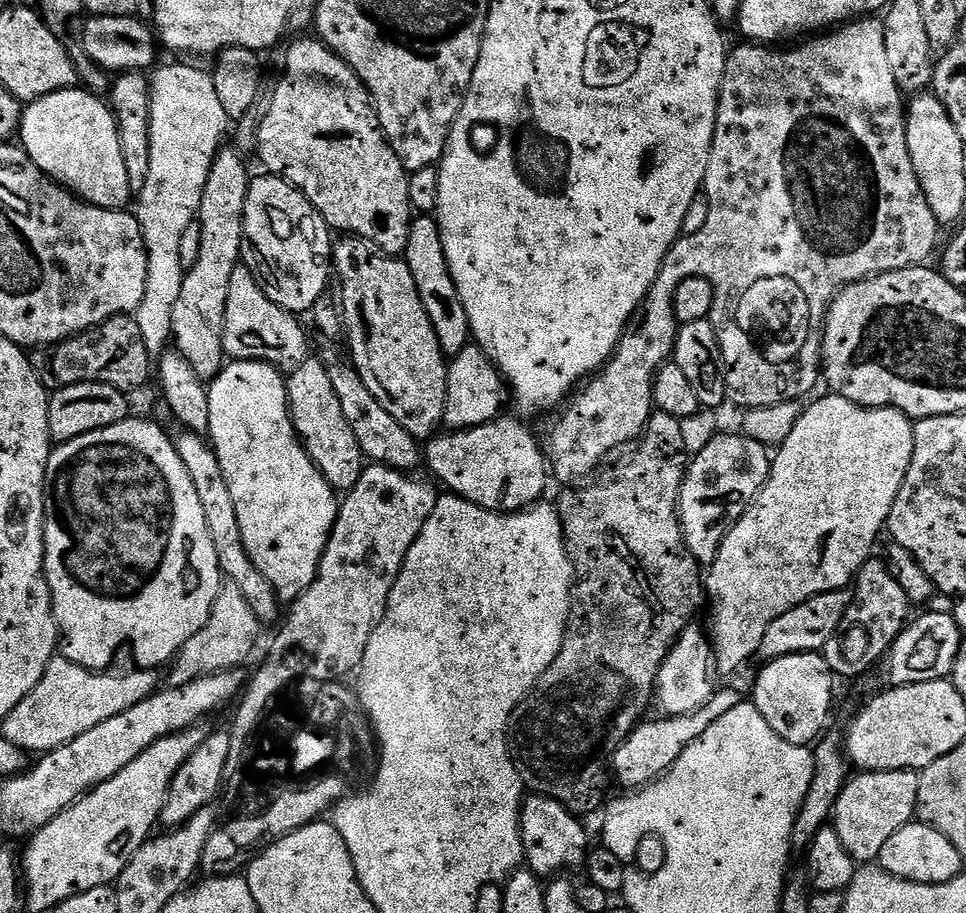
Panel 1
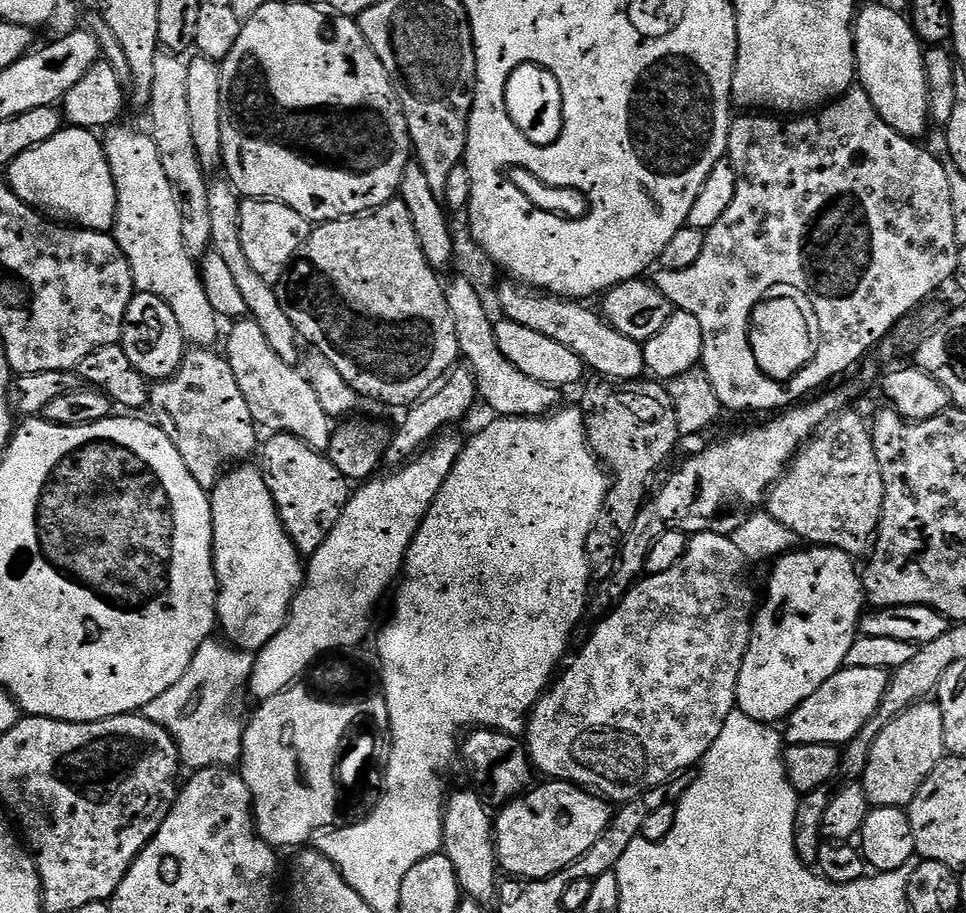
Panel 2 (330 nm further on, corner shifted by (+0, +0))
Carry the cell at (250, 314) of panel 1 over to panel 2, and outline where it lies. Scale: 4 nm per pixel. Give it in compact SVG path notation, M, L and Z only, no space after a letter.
M241 318L235 321L231 327L229 332L227 329L226 339L223 341L223 344L225 343L223 351L230 362L230 370L234 370L238 390L242 390L242 394L246 398L246 406L250 406L252 421L255 422L257 429L264 431L265 428L265 433L268 434L285 432L306 442L306 446L327 453L331 444L334 420L333 417L326 414L326 410L322 410L322 401L318 399L318 394L314 394L314 386L310 386L307 376L296 364L282 362L282 358L278 358L278 354L274 354L274 350L270 350L270 342L266 342L266 334L262 334L262 326L258 326L256 320Z

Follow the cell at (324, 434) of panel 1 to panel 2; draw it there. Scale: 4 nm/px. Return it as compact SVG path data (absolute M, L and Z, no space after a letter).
M277 432L267 437L268 441L263 441L262 452L264 448L264 464L262 463L262 475L270 494L276 503L276 509L280 515L282 526L286 534L294 542L296 551L301 557L311 558L326 542L330 530L338 526L338 518L342 518L342 510L346 506L350 495L350 481L335 469L335 466L328 460L327 455L294 438L285 432Z

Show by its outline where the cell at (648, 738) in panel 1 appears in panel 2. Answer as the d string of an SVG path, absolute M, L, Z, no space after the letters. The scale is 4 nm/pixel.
M549 779L544 783L548 784L537 783L531 790L525 791L509 804L503 805L494 816L496 863L503 871L504 868L508 871L505 873L509 877L519 878L524 882L545 880L558 874L563 868L569 868L575 860L580 860L582 854L586 854L586 850L590 850L590 846L594 846L594 842L602 838L614 815L613 805L603 796L597 796L586 788L579 788L569 780Z

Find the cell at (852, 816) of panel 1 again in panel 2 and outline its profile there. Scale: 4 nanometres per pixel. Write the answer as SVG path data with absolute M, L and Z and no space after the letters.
M921 702L913 704L878 734L868 755L862 781L869 805L877 808L907 809L918 794L922 782L930 778L930 770L938 766L946 753L944 750L944 727L939 703Z

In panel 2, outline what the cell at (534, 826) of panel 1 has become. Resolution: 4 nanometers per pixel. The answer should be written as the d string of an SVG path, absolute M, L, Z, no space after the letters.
M495 728L469 731L462 740L462 764L463 760L468 767L468 776L472 779L471 787L489 806L509 804L533 783L534 769L525 741L508 732L497 732Z

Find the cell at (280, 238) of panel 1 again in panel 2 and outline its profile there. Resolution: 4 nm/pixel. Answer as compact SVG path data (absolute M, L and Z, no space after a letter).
M245 199L240 209L242 250L246 250L246 259L267 284L275 286L280 283L289 262L296 257L297 250L308 241L309 222L302 218L302 214L298 214L298 210L290 210L290 206L273 200Z

